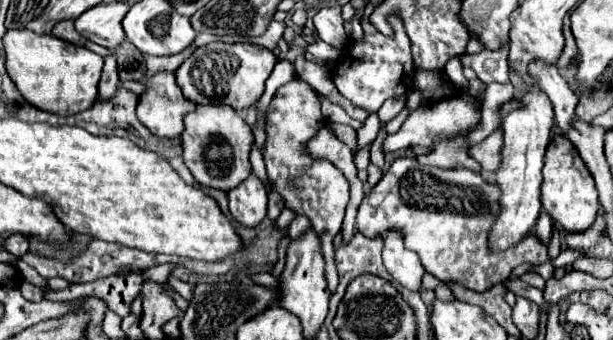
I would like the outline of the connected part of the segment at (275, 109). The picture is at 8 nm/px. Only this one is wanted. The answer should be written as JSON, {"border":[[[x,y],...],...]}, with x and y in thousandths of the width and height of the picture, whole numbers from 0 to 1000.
{"border":[[[489,229],[473,235],[470,247],[457,253],[437,312],[437,371],[434,371],[434,447],[431,476],[437,500],[437,524],[447,547],[447,559],[463,582],[467,606],[483,618],[486,629],[496,629],[509,647],[512,682],[522,700],[525,753],[532,771],[529,812],[535,829],[538,865],[548,859],[551,841],[551,800],[545,776],[545,724],[542,706],[555,682],[561,618],[571,588],[571,547],[568,529],[542,476],[529,471],[509,471],[502,453],[496,453],[496,418],[509,406],[525,371],[529,341],[522,329],[522,288],[512,271],[512,259]]]}

